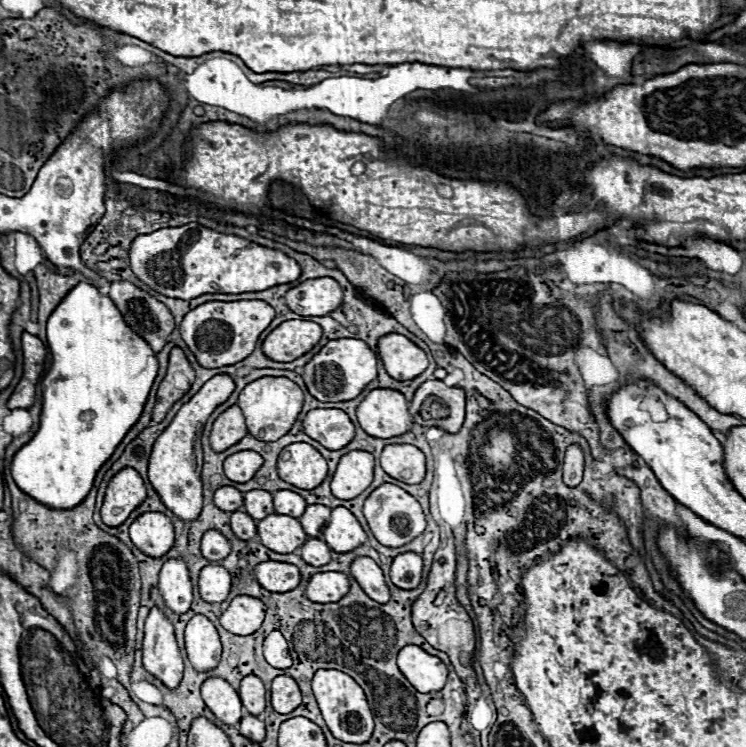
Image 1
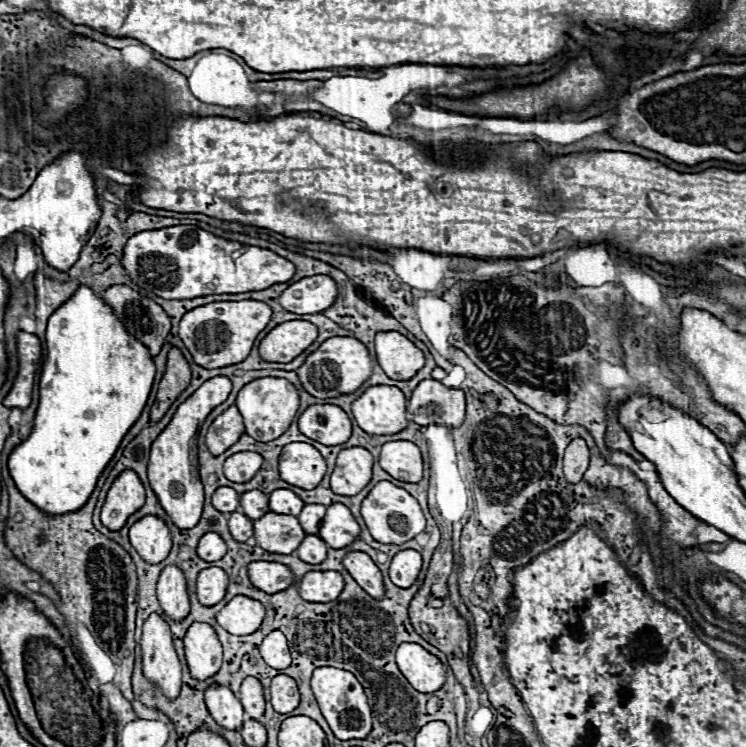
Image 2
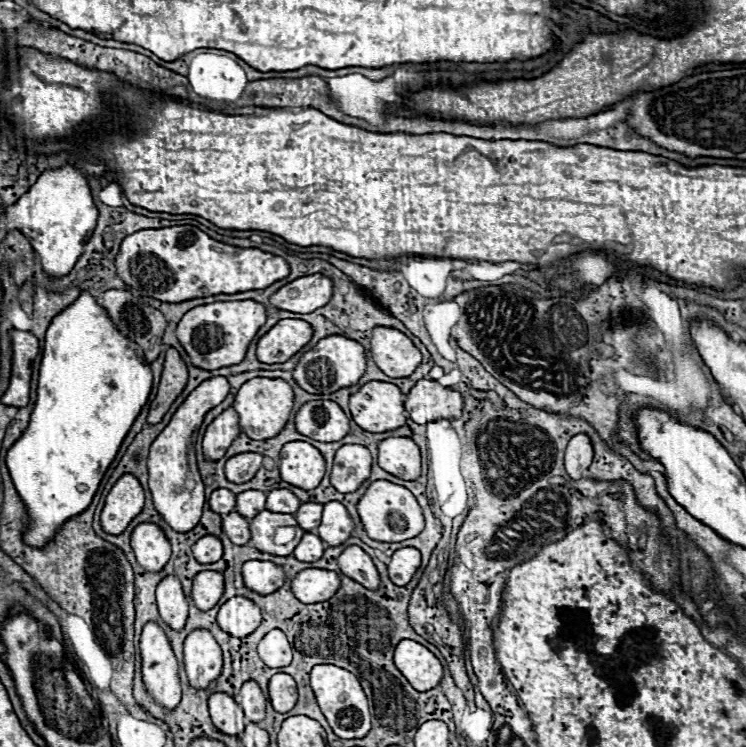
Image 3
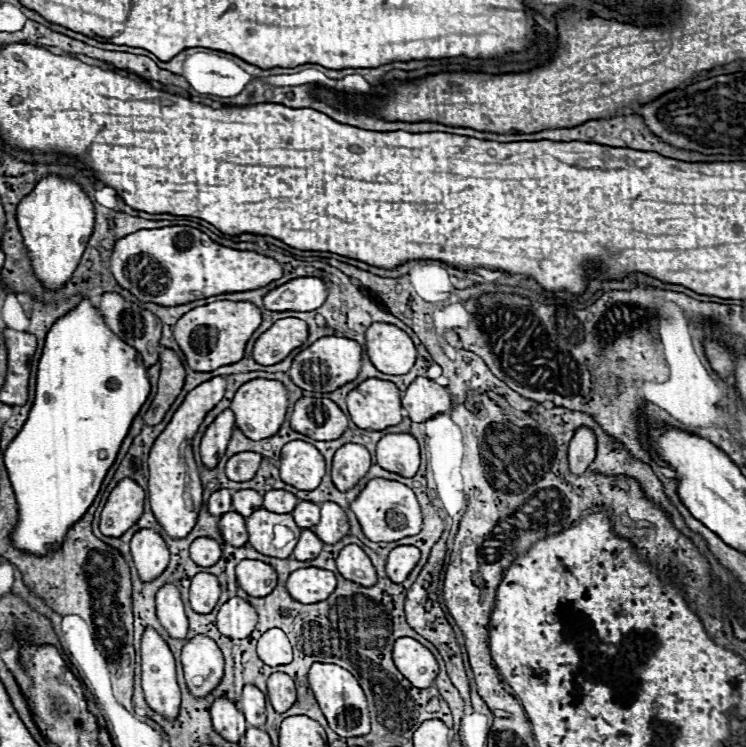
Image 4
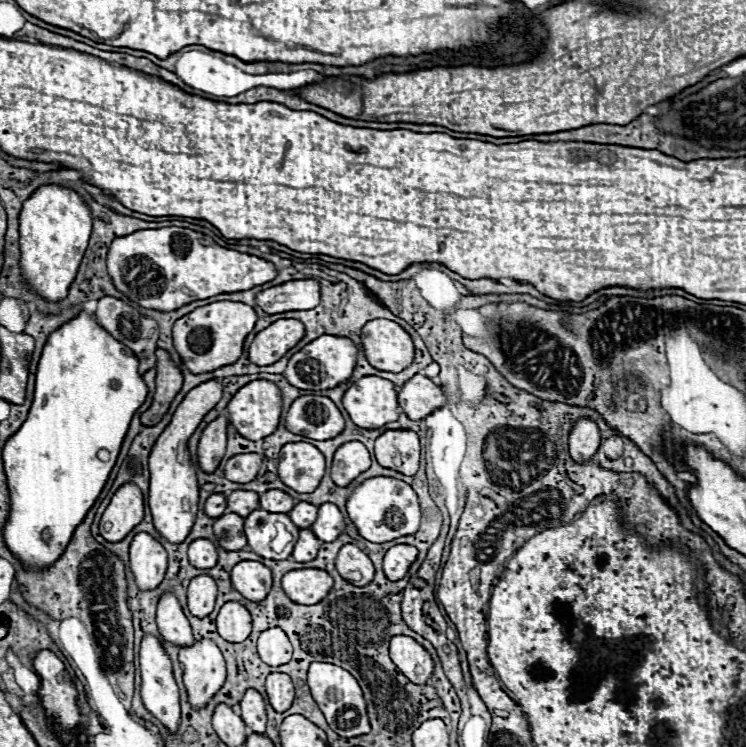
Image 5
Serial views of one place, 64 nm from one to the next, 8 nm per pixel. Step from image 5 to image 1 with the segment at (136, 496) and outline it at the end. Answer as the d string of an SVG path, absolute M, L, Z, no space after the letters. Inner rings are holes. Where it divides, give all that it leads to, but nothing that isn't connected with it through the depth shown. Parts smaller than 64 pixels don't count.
M134 468L120 470L108 484L104 506L100 510L102 522L116 528L120 526L132 510L136 510L146 500L146 486Z

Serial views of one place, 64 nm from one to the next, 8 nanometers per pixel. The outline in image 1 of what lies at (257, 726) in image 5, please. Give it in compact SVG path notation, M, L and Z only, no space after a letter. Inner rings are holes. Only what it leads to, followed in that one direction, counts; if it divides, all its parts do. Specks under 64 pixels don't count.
M246 676L242 680L242 686L238 688L238 694L242 698L242 704L248 714L258 716L264 710L264 684L258 676Z

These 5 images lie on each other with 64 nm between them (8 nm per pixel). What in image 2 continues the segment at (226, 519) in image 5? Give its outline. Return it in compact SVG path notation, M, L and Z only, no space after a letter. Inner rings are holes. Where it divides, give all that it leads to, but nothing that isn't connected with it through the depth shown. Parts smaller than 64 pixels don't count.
M232 512L228 516L228 528L230 528L230 534L236 542L246 542L254 534L252 520L248 516L244 516L242 512Z

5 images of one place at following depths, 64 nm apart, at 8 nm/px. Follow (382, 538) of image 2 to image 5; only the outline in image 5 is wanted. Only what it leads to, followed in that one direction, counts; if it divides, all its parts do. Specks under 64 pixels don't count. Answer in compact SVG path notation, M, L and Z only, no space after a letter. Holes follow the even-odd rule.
M374 476L356 486L352 496L346 500L346 512L354 522L358 534L376 544L418 532L420 526L420 506L416 492L410 484L388 476Z

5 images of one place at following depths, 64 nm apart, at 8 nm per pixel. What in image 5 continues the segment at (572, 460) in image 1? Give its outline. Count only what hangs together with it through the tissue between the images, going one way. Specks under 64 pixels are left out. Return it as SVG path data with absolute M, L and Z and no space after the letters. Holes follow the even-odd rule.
M588 418L576 420L568 436L568 448L570 448L572 460L574 462L590 460L600 448L600 442L602 442L600 428L594 420L588 420Z

